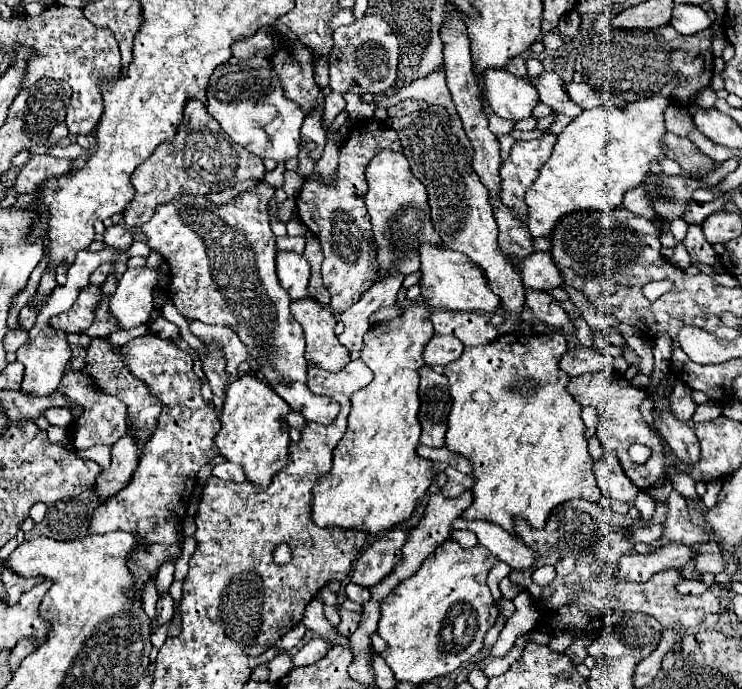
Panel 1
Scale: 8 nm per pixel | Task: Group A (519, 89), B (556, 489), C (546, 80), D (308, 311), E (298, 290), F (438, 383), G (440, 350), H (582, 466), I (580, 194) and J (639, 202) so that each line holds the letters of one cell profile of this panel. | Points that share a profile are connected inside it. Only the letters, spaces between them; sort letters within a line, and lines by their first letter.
A
B H
C
D
E
F
G
I
J

